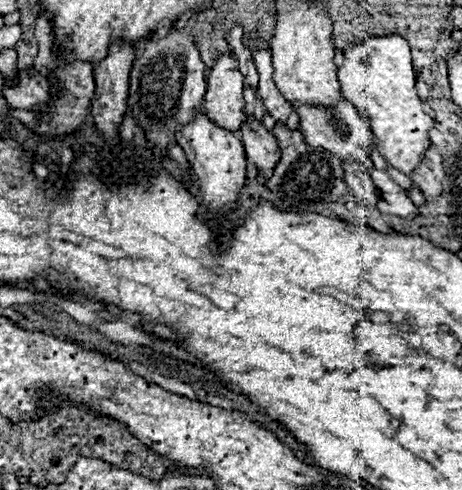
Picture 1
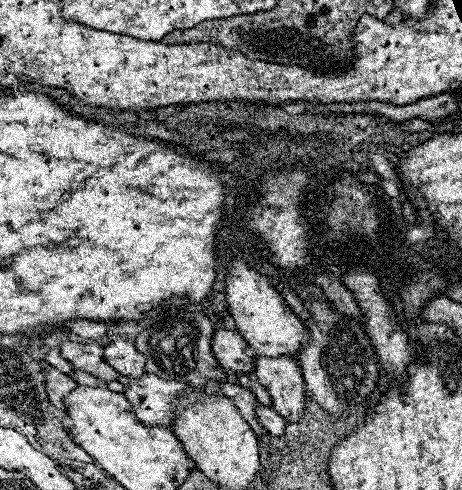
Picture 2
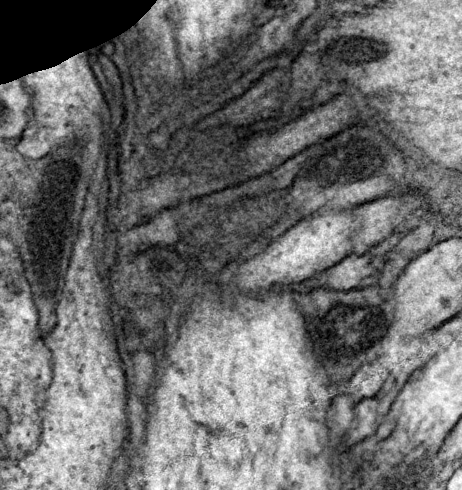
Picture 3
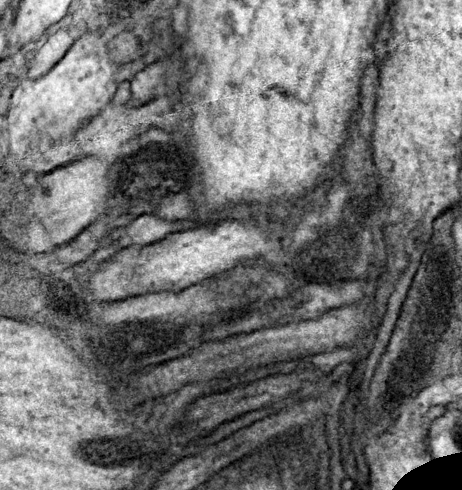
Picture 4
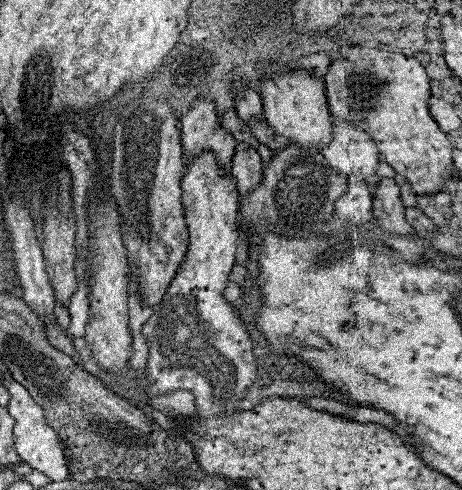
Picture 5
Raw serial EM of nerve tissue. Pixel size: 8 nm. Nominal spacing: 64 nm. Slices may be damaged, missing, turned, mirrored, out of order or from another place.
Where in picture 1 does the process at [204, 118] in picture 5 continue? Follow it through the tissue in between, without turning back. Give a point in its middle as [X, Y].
[224, 104]

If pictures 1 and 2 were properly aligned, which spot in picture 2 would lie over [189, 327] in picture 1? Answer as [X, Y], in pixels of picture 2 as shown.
[230, 166]

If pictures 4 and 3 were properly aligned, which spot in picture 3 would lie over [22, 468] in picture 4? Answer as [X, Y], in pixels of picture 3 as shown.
[433, 25]

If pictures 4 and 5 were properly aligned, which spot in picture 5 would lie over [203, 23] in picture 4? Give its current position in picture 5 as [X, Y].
[433, 262]

